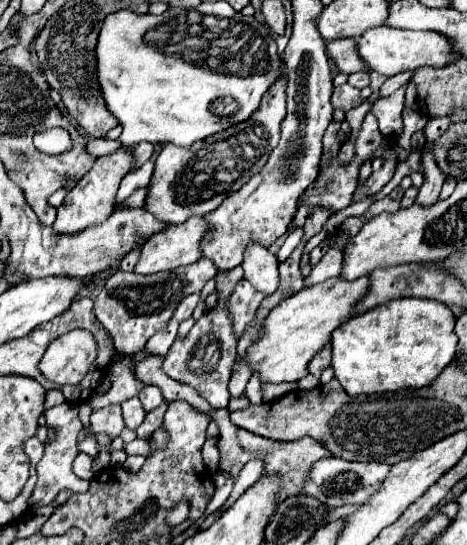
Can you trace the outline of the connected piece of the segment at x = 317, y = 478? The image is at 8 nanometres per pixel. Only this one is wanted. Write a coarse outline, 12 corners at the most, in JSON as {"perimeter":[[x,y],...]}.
{"perimeter":[[339,457],[313,463],[297,495],[361,505],[389,465]]}

